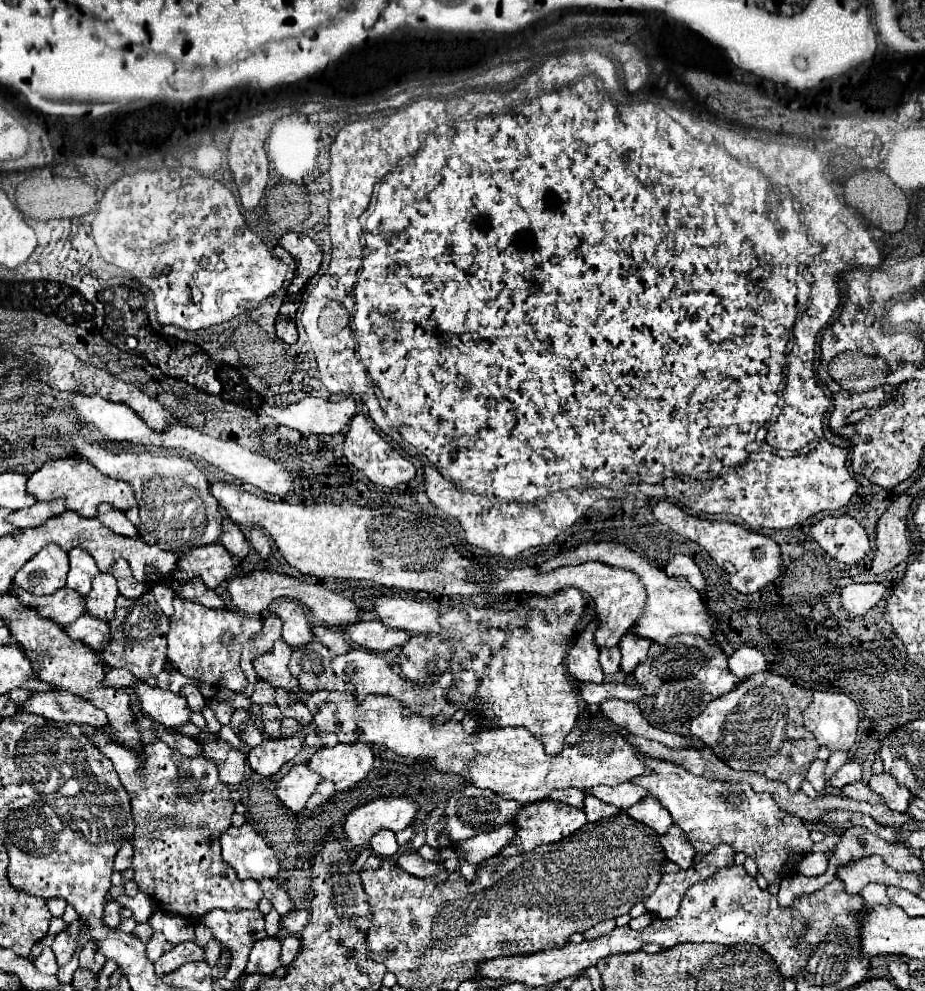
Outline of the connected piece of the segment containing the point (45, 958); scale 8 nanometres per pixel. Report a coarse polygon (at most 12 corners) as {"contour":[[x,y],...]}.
{"contour":[[51,947],[33,961],[41,973],[55,975],[59,969]]}

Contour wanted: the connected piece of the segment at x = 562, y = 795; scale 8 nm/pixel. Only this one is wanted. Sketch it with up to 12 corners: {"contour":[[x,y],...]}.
{"contour":[[557,789],[547,801],[583,809],[585,793],[579,789]]}

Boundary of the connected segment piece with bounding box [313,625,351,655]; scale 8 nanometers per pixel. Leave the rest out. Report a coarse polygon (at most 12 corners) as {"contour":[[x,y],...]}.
{"contour":[[313,625],[313,635],[333,655],[351,649],[339,631]]}

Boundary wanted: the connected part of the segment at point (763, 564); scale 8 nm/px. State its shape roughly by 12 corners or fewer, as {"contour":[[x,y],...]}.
{"contour":[[667,501],[653,515],[753,593],[781,573],[771,537],[705,521]]}

